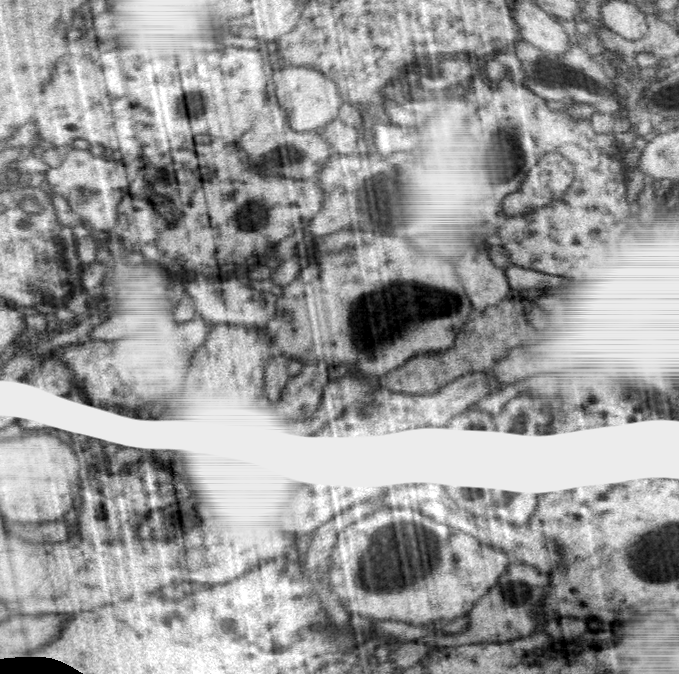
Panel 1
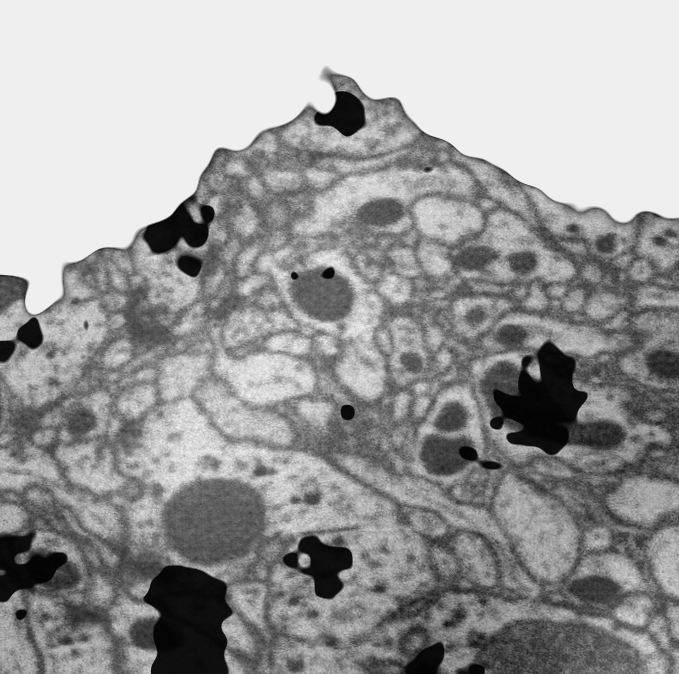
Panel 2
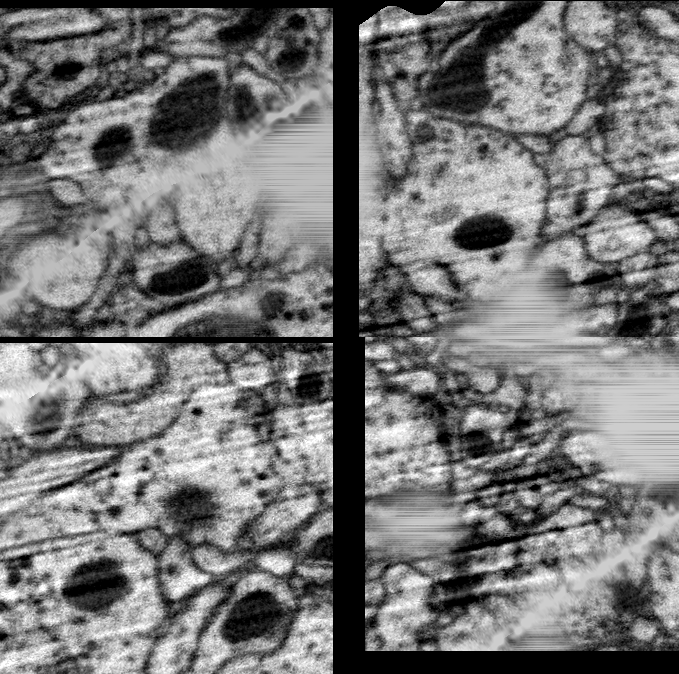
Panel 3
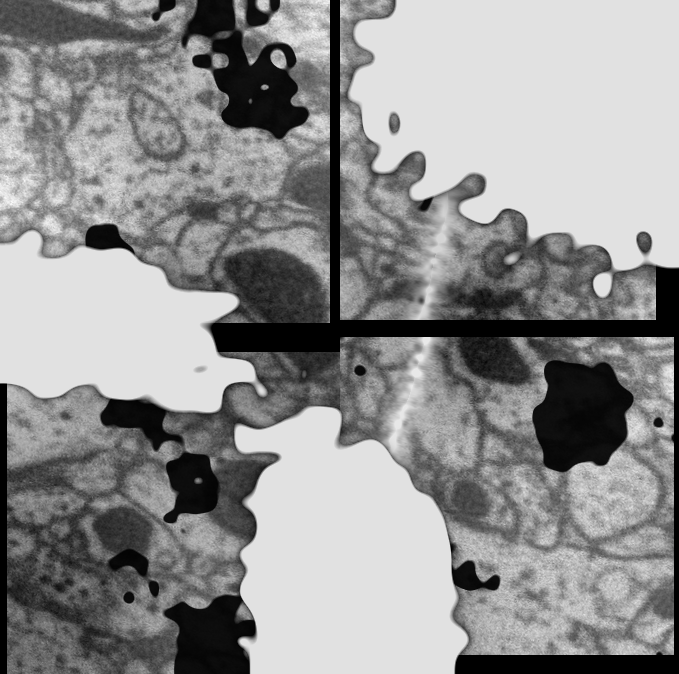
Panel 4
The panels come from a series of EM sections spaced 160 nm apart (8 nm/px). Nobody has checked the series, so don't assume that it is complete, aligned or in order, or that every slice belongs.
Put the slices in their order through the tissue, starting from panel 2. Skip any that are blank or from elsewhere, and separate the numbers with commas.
2, 3, 4, 1

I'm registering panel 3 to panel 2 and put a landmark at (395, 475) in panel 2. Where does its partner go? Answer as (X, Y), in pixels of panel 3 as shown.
(11, 483)

